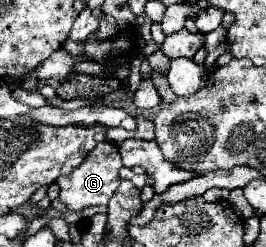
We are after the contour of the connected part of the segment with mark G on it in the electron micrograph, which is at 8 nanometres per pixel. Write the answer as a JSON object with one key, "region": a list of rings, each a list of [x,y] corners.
{"region":[[[110,141],[98,143],[98,147],[92,149],[92,153],[84,159],[84,163],[74,169],[70,175],[66,177],[58,177],[58,185],[60,185],[60,195],[58,199],[68,207],[68,211],[82,211],[86,207],[92,205],[106,205],[108,199],[114,195],[114,191],[120,187],[120,169],[122,169],[122,159],[118,153],[118,147]]]}

